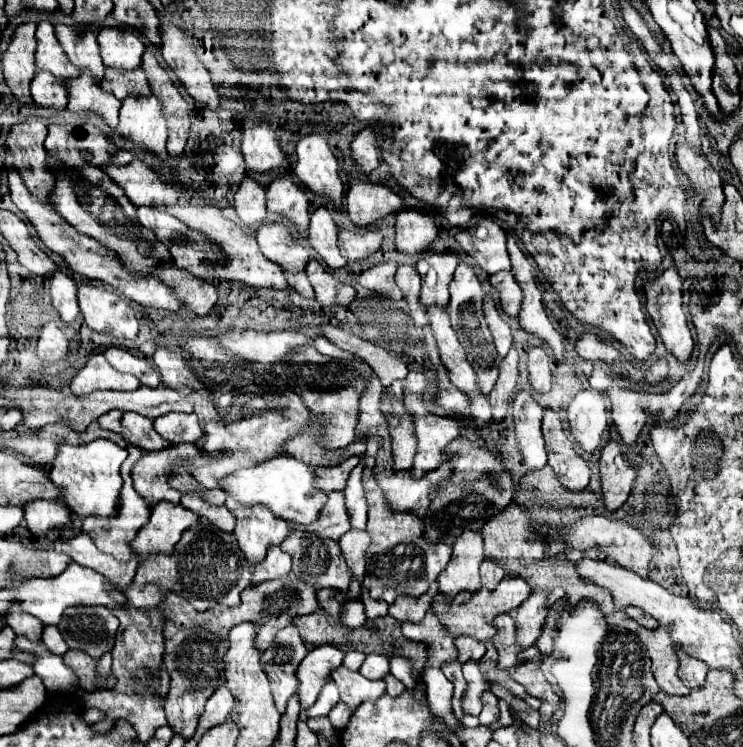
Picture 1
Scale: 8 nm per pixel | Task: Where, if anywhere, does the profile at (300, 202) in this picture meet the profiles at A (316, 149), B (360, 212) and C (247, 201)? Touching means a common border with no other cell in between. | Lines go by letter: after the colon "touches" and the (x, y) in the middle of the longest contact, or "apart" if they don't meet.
A: touches (305, 189)
B: apart
C: touches (265, 199)

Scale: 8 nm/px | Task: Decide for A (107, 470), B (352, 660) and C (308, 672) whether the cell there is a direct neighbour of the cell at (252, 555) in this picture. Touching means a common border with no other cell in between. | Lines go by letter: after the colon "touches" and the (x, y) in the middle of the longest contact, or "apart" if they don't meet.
A: apart
B: apart
C: apart

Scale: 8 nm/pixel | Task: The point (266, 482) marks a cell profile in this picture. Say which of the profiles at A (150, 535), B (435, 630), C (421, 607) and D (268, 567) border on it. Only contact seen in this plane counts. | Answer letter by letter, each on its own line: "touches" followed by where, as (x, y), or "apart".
A: apart
B: apart
C: apart
D: apart

